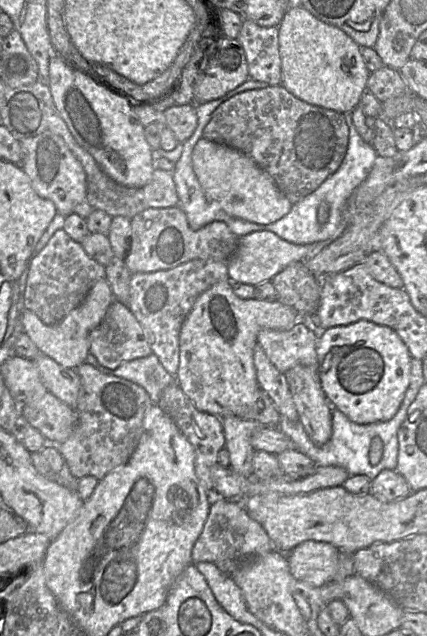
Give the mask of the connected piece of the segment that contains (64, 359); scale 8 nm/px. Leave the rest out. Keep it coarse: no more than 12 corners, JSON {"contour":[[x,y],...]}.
{"contour":[[104,278],[54,325],[20,313],[22,331],[41,353],[76,369],[89,333],[112,302]]}

